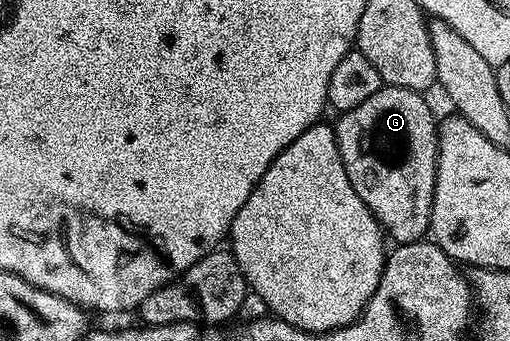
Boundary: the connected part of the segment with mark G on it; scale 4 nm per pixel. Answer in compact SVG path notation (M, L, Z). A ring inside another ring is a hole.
M384 86L333 124L341 162L357 198L369 206L396 245L424 239L431 227L439 134L437 116L431 113L427 98L413 90Z

